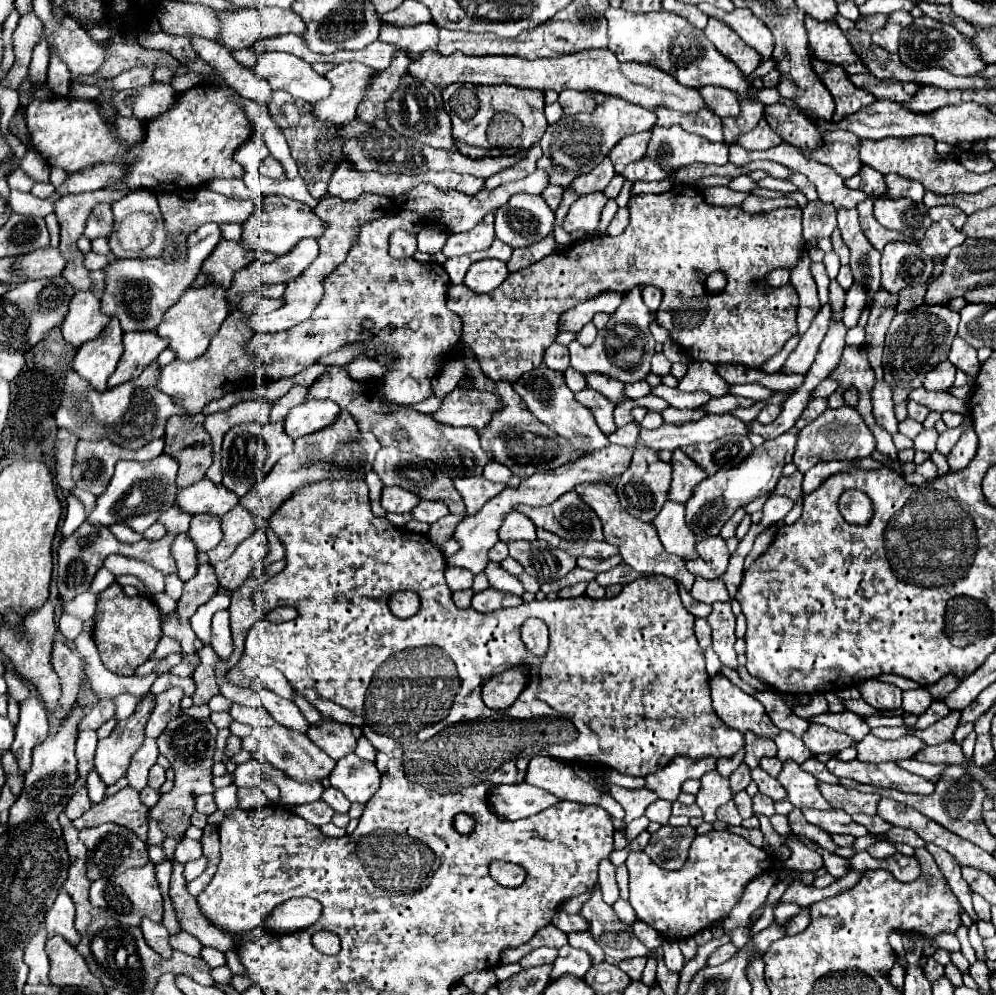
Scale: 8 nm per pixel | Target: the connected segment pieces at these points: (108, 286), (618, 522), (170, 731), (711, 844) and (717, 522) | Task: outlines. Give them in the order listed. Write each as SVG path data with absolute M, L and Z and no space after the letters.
M217 223L201 225L195 235L189 237L189 257L183 263L165 263L161 257L153 259L117 259L105 265L105 293L101 299L101 311L121 321L121 329L127 331L153 331L161 323L165 311L191 287L201 263L211 255L221 239Z
M593 483L593 485L579 485L575 489L579 493L580 497L583 497L583 501L599 515L601 523L603 523L603 535L605 535L605 541L609 545L615 545L623 557L623 561L633 567L635 571L639 573L659 573L659 575L665 575L665 577L671 577L675 579L677 583L681 583L687 591L691 591L693 587L693 573L689 573L685 569L685 561L681 557L673 557L669 553L665 553L659 537L657 537L657 531L653 529L651 523L643 523L641 519L635 519L635 517L629 517L629 513L625 513L625 509L621 509L621 503L617 501L617 495L615 495L615 489L611 485L605 485L605 483Z
M179 715L177 719L169 721L167 729L157 739L161 755L165 755L175 771L175 785L169 793L161 795L159 803L149 809L149 819L157 821L165 837L181 839L189 829L189 817L195 811L195 799L203 793L213 793L213 753L215 753L215 737L217 727L211 719L193 719L187 715Z
M709 831L693 839L693 857L677 871L657 867L643 851L629 853L629 903L635 913L665 939L687 939L711 927L719 917L731 913L745 885L771 867L773 859L729 831Z
M787 431L787 433L779 435L777 439L765 441L761 447L755 447L753 453L741 465L737 465L729 471L715 473L711 477L707 477L705 481L701 481L701 485L697 485L697 489L693 489L693 495L685 505L687 507L685 519L687 519L689 529L693 529L693 535L697 537L697 541L703 541L709 537L719 537L721 527L739 507L743 507L743 505L751 503L753 499L775 489L777 481L781 479L783 467L793 461L797 439L799 439L797 431Z

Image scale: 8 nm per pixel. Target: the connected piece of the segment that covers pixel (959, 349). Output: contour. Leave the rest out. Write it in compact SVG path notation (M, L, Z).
M957 337L953 341L953 347L951 347L951 353L949 353L949 361L965 371L967 375L977 375L979 373L979 361L977 361L977 349L973 349L965 339Z

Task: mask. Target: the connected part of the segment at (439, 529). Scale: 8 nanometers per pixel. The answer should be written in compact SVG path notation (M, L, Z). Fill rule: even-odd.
M447 515L447 517L439 519L439 521L435 521L435 523L431 525L429 533L427 533L429 539L431 539L437 547L441 547L445 541L453 539L453 533L455 533L455 527L457 527L459 521L463 521L463 515Z

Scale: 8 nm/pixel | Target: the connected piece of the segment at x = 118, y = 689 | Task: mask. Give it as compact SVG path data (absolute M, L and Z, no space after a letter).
M85 631L79 633L79 637L75 639L75 647L83 657L85 675L87 675L87 679L99 699L113 699L121 693L139 695L139 697L149 693L149 687L155 681L155 673L151 673L147 677L137 677L137 675L123 677L123 675L107 671L101 663L101 657L97 653L97 647L95 647L91 633L85 633Z

